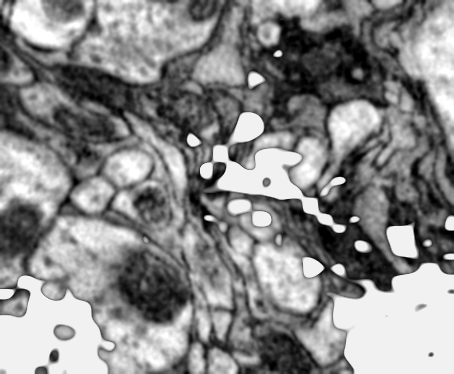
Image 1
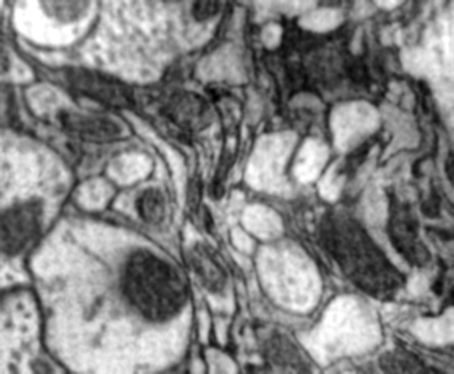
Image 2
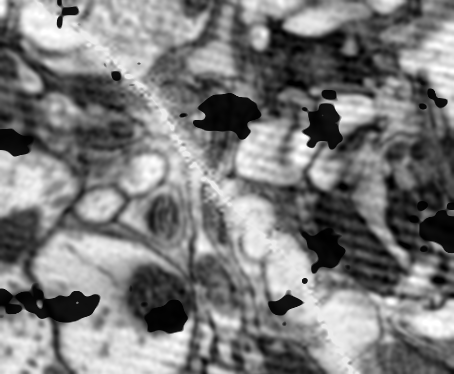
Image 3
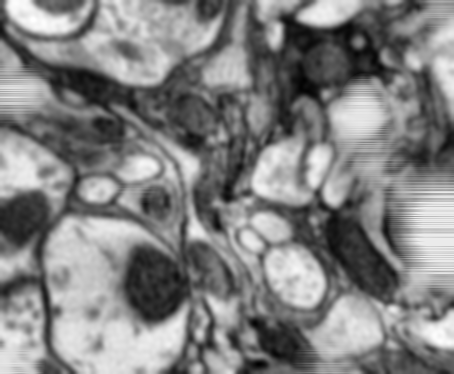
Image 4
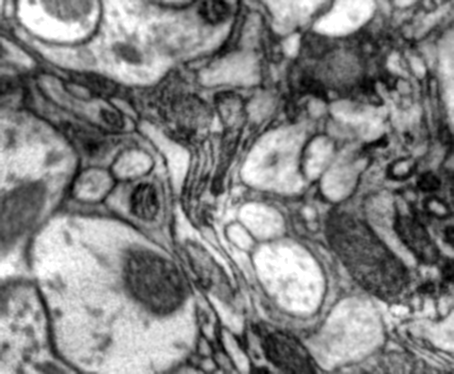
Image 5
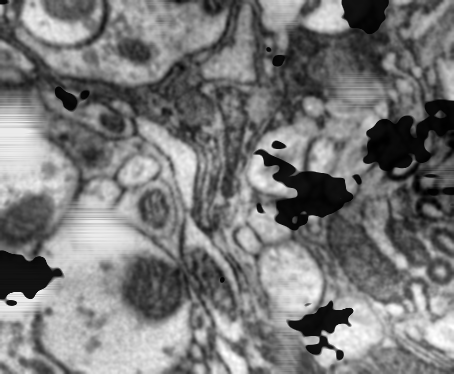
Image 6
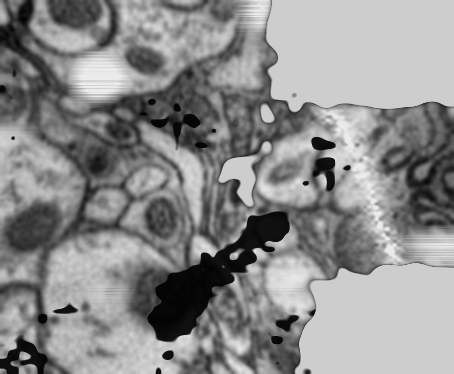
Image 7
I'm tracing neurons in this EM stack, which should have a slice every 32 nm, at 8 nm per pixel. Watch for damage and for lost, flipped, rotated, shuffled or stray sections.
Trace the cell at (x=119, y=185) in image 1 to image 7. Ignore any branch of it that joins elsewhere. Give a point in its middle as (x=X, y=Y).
(x=149, y=178)

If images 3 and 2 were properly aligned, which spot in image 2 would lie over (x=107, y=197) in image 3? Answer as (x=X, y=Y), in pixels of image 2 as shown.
(x=101, y=186)

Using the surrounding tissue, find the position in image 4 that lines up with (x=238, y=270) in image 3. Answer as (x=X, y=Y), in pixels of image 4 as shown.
(x=234, y=258)

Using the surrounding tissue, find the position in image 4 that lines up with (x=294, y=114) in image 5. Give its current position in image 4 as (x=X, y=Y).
(x=290, y=123)

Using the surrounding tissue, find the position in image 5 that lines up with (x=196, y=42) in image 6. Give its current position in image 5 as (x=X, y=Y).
(x=195, y=50)

